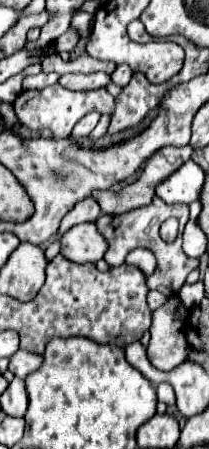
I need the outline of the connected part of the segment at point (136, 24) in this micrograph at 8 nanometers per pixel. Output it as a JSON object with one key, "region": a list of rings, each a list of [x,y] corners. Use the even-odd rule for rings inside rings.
{"region":[[[140,19],[133,20],[133,23],[128,25],[127,33],[131,40],[139,41],[139,43],[145,43],[145,41],[151,41],[151,39],[153,39],[153,37],[143,29],[143,23],[141,23]]]}

